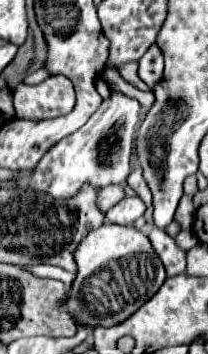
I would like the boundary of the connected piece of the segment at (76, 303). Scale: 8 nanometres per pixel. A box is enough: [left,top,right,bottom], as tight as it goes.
[67,224,167,326]

